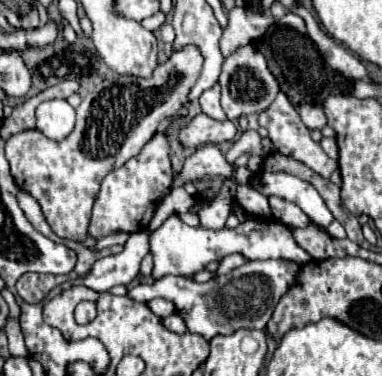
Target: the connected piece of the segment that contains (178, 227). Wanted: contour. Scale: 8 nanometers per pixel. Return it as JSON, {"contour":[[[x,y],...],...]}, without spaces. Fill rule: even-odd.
{"contour":[[[171,214],[157,230],[149,230],[149,246],[153,256],[153,278],[161,278],[167,274],[173,276],[193,276],[201,272],[209,262],[219,262],[229,254],[241,254],[247,260],[267,260],[267,258],[283,258],[291,260],[299,266],[311,262],[311,254],[303,250],[293,234],[291,228],[279,220],[265,222],[263,218],[247,218],[237,228],[223,228],[223,230],[207,230],[207,228],[191,228],[187,226],[177,214]]]}

